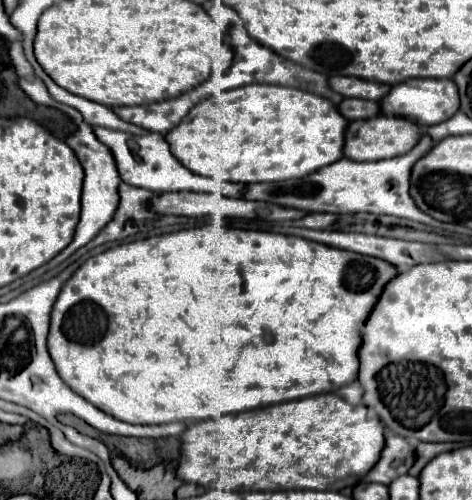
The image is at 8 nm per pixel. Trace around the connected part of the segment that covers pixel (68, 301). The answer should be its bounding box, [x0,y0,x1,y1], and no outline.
[48,225,396,425]

